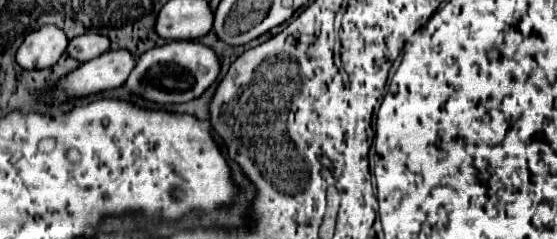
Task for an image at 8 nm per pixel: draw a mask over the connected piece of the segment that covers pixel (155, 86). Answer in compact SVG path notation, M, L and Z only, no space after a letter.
M170 42L144 52L136 60L136 66L132 68L124 86L130 94L154 102L158 106L180 104L198 98L216 80L218 70L220 60L208 46L200 42Z

